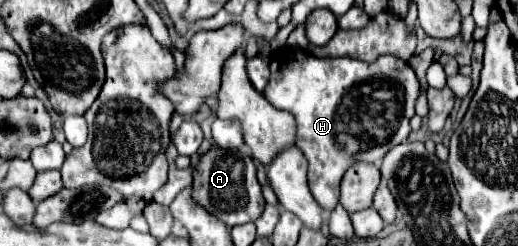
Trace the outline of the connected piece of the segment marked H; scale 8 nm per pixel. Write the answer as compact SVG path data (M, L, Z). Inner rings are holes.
M304 51L274 55L270 63L272 75L262 95L276 109L288 109L298 123L296 147L308 161L308 185L326 211L338 205L340 179L344 171L356 163L374 163L384 153L410 135L410 117L418 97L418 79L412 67L394 57L382 55L372 63L334 57L316 59Z

